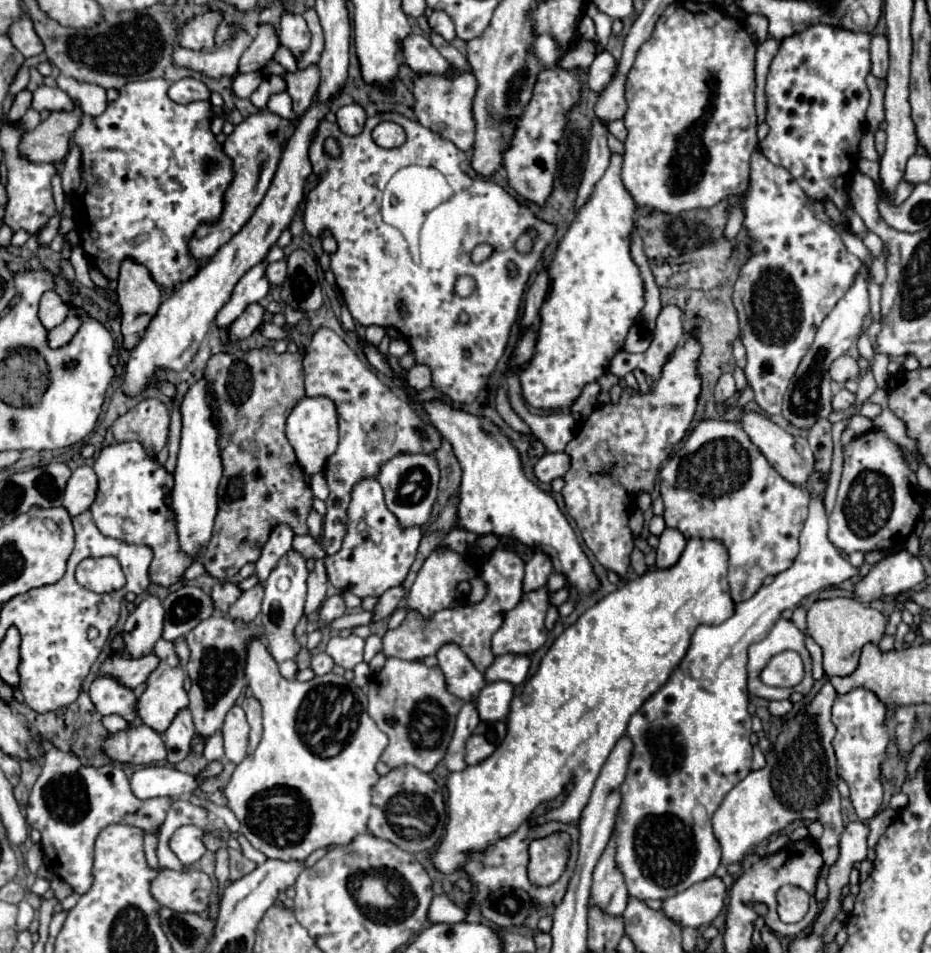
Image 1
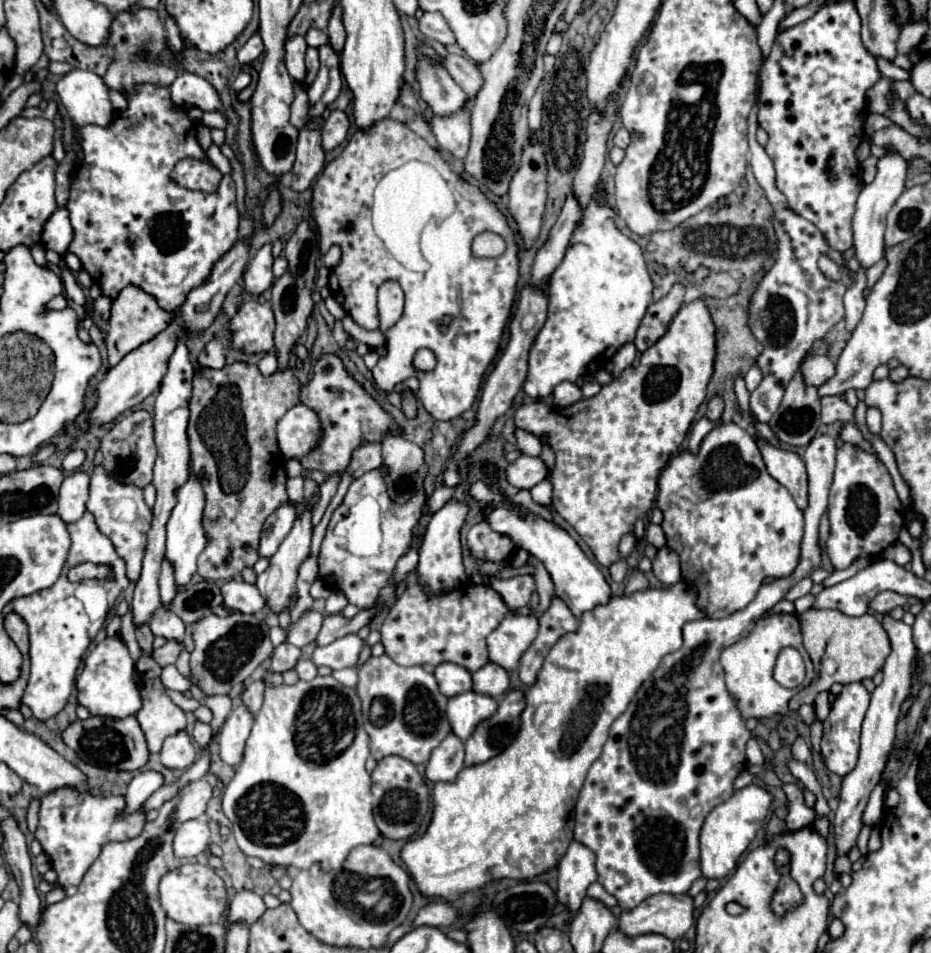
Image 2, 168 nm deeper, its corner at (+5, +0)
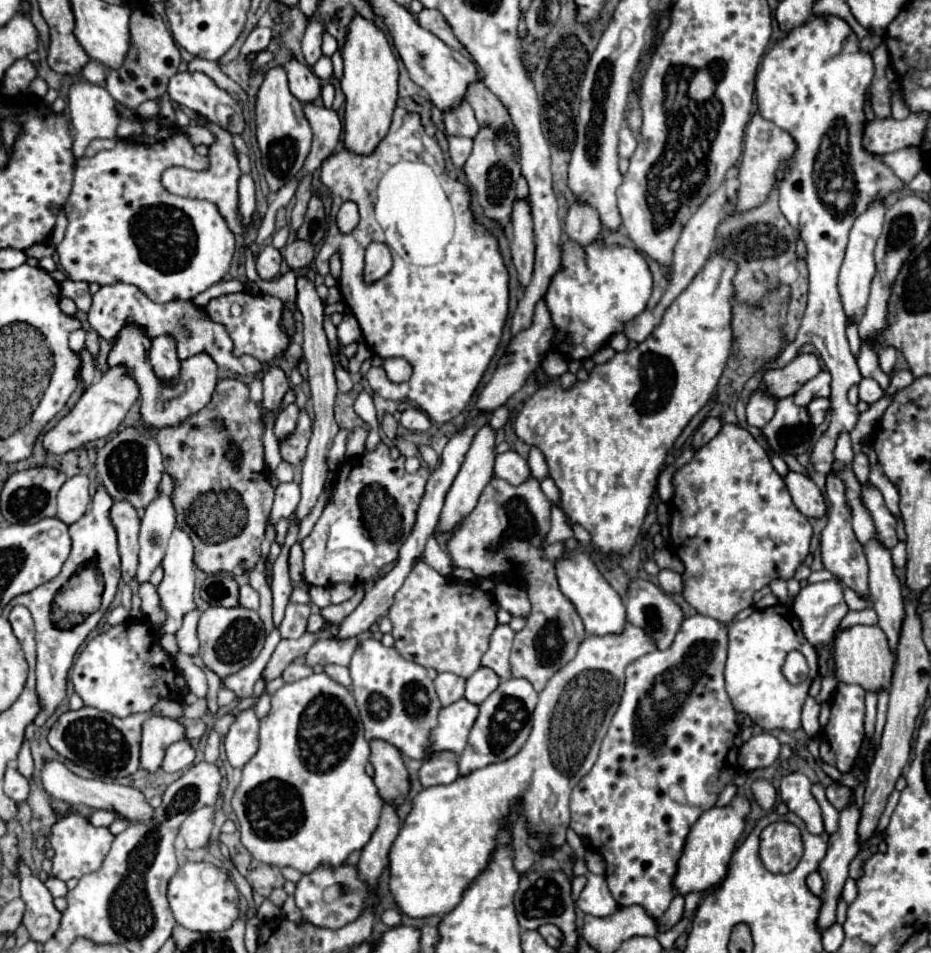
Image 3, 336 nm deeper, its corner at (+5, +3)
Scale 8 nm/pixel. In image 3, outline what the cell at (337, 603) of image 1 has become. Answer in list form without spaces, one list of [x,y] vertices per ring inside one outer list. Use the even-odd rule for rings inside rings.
[[[334,584],[330,586],[330,596],[332,596],[332,604],[346,602],[354,596],[354,586],[352,584]]]

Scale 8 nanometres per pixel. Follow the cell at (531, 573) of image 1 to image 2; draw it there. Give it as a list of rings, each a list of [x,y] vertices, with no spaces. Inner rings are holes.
[[[530,573],[526,575],[516,575],[516,577],[510,577],[510,579],[496,579],[496,577],[490,577],[488,583],[492,589],[496,589],[504,603],[510,607],[510,609],[520,609],[524,605],[528,605],[532,593],[536,591],[536,581]]]

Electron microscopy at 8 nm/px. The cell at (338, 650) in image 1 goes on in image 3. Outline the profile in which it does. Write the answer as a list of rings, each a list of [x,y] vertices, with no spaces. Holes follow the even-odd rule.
[[[360,634],[352,640],[336,640],[336,638],[330,638],[330,640],[320,640],[316,642],[308,654],[306,654],[306,664],[308,666],[316,666],[316,664],[344,664],[348,666],[350,664],[350,658],[356,650],[356,644],[362,642],[366,636]]]

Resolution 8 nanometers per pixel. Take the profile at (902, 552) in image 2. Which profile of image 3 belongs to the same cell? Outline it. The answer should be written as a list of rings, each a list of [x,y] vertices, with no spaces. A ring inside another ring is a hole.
[[[898,542],[892,548],[892,560],[894,560],[894,566],[898,570],[904,570],[904,566],[906,566],[906,544],[904,542]]]

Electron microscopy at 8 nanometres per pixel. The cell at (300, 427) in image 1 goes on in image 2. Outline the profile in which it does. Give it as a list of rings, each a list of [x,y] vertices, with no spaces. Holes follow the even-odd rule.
[[[298,403],[278,421],[278,445],[286,459],[306,457],[320,445],[322,425],[316,411]]]

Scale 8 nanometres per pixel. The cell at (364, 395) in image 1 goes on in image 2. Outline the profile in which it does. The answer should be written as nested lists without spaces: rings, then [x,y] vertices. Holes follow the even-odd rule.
[[[324,353],[314,363],[314,375],[306,385],[300,385],[300,401],[314,409],[322,421],[322,437],[320,445],[300,459],[300,463],[308,469],[316,469],[326,473],[330,479],[334,473],[342,475],[350,465],[352,453],[364,443],[382,443],[386,435],[402,435],[396,419],[384,411],[376,399],[368,395],[368,391],[346,371],[342,359],[334,353]]]

